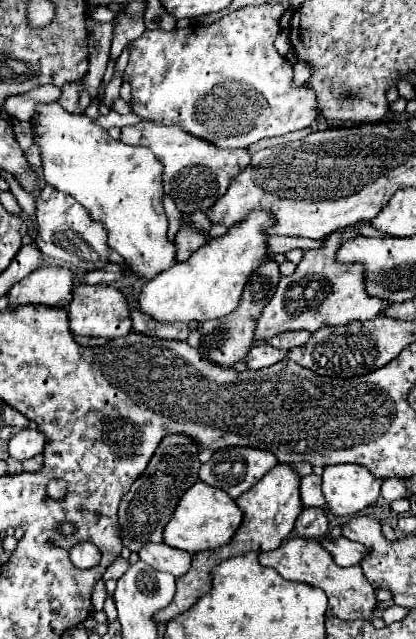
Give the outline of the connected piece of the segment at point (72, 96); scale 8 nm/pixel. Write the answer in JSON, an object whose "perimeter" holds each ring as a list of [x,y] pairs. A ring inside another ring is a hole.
{"perimeter":[[[82,82],[68,83],[62,88],[62,94],[57,100],[57,103],[59,103],[69,113],[81,114],[84,110],[79,107],[78,101],[82,91]]]}

